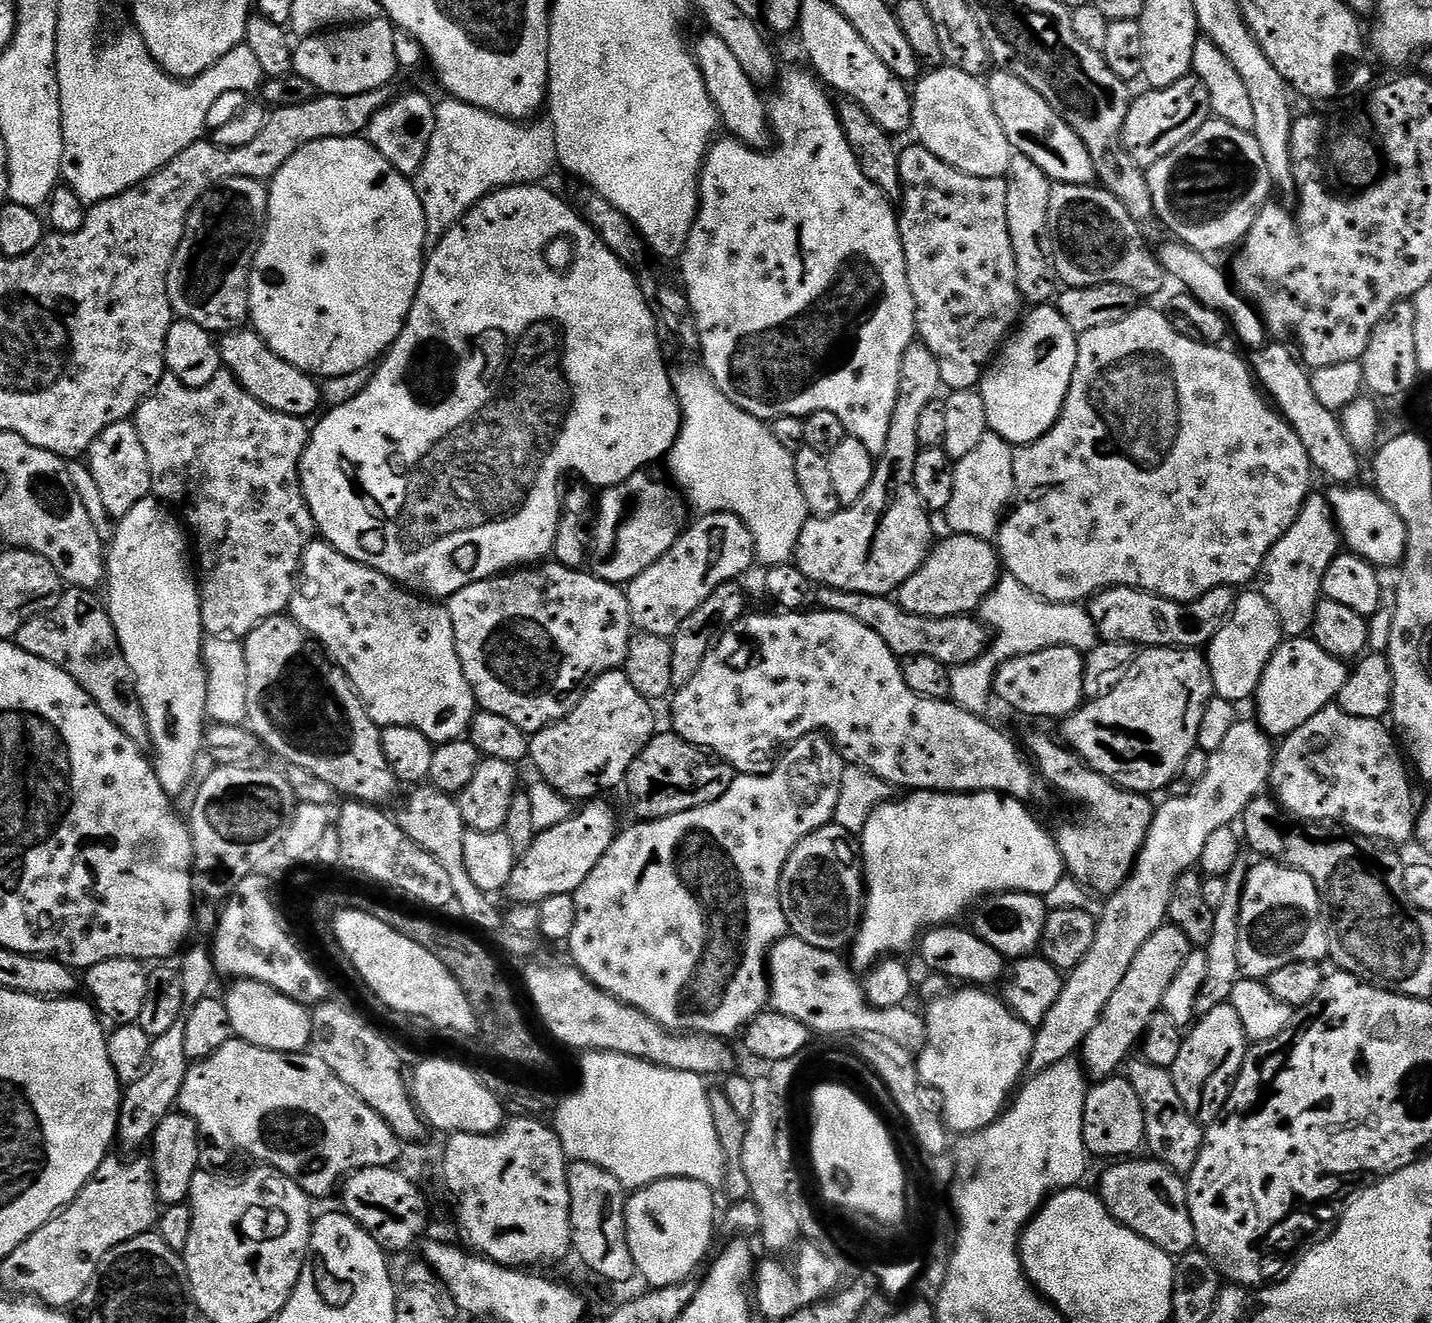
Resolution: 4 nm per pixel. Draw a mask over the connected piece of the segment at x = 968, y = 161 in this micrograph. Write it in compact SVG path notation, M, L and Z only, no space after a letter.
M941 66L915 81L912 97L912 126L916 132L915 139L930 154L934 154L950 167L962 170L978 178L1007 177L1008 167L1014 155L1011 142L1006 138L1006 130L1002 130L1002 122L998 122L998 114L994 114L994 102L990 102L987 83L979 76L971 76L957 68Z

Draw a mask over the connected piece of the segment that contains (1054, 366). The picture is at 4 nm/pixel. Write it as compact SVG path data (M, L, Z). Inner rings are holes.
M1036 306L1029 312L1032 313L1023 317L1019 331L988 365L978 385L982 402L986 402L989 429L1013 446L1033 444L1056 425L1080 349L1077 333L1066 326L1066 318L1056 307Z

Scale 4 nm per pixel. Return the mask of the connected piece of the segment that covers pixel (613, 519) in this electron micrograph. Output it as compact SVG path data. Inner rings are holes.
M648 470L634 473L626 482L603 489L595 501L594 523L590 528L590 571L600 580L628 585L678 542L689 523L690 509L683 495L667 479L659 480L650 473Z

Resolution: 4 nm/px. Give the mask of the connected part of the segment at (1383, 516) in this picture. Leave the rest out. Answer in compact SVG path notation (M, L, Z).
M1336 486L1330 492L1332 513L1336 516L1336 526L1340 529L1347 551L1369 560L1380 570L1385 570L1391 564L1399 565L1408 545L1408 534L1402 518L1379 492L1371 487L1356 487L1360 486Z

